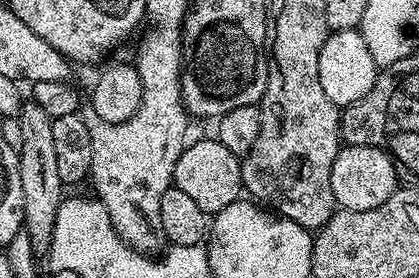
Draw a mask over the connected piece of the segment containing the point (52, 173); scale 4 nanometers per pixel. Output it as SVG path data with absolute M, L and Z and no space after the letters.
M33 101L24 102L18 117L21 125L21 149L19 168L21 169L21 189L25 197L25 233L31 239L36 252L47 253L51 250L54 223L57 221L59 207L65 198L65 184L57 173L57 152L53 146L53 125L49 113Z

